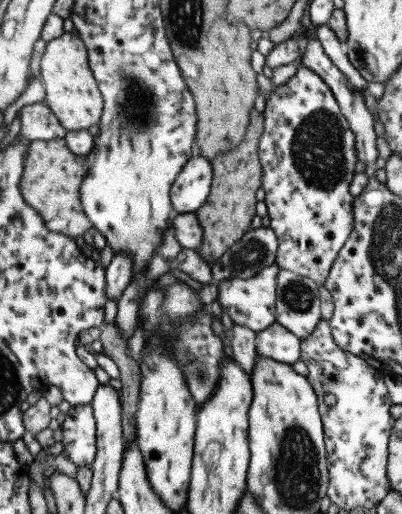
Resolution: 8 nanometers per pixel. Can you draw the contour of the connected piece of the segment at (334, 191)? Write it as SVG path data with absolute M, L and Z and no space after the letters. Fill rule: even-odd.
M302 63L294 77L284 85L274 87L266 100L263 117L264 131L258 146L263 167L261 188L266 192L267 215L278 242L275 262L280 269L308 277L321 287L353 230L353 195L348 188L359 160L354 132L328 85Z

